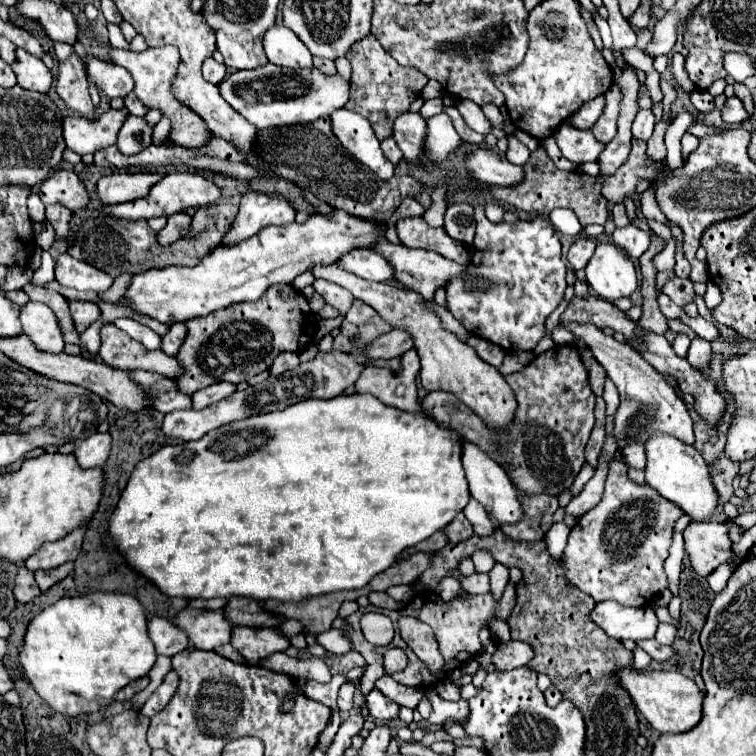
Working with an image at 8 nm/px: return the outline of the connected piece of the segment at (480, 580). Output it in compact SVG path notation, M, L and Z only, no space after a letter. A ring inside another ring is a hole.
M457 568L451 570L451 576L457 578L461 582L461 588L469 594L485 594L489 592L489 576L487 574L471 574L471 576L463 576Z

